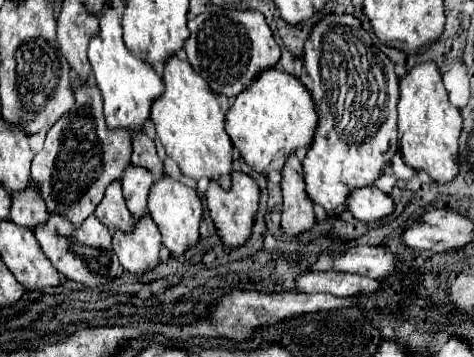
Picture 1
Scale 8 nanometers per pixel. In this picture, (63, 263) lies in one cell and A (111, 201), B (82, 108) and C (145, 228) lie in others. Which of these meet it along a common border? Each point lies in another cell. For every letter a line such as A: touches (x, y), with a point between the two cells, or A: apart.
A: touches (102, 223)
B: touches (69, 218)
C: touches (115, 252)

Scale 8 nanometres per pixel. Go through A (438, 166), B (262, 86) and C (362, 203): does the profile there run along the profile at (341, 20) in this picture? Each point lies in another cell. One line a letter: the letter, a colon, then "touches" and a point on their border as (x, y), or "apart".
A: touches (396, 116)
B: touches (315, 110)
C: touches (352, 190)

